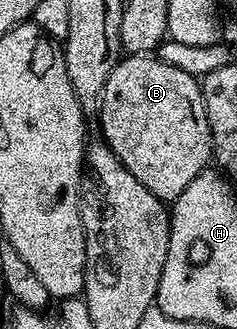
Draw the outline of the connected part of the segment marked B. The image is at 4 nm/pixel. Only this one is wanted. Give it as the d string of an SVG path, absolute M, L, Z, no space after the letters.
M127 54L120 59L113 74L109 74L109 82L105 82L97 122L103 126L102 139L117 154L125 170L164 202L174 202L189 182L208 167L213 156L211 127L200 81L151 54Z

